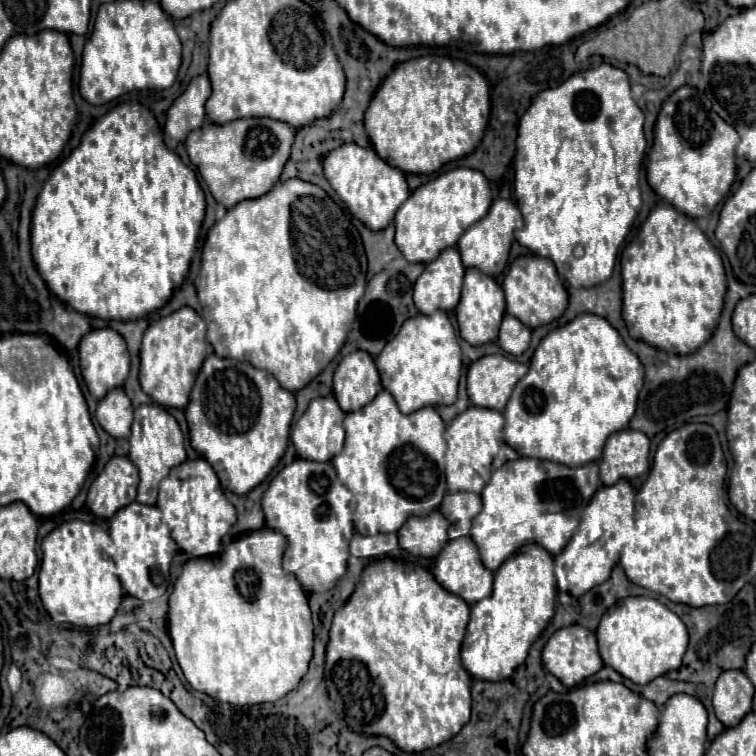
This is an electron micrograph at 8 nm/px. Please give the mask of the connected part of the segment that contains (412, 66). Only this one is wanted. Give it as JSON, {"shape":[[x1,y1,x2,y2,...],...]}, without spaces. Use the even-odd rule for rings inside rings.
{"shape":[[421,56,395,66,381,82,367,112,365,130,373,150,405,174,431,174,449,160,471,154,489,122,489,84,463,60,441,58,437,78,429,74,433,56]]}

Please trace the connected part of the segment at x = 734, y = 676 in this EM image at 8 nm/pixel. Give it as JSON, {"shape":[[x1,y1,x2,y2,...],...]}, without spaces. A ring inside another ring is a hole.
{"shape":[[729,670,721,672,715,684,713,694,713,710,715,716,729,728,737,726,741,718,751,710,751,698,753,698,753,684,741,670]]}

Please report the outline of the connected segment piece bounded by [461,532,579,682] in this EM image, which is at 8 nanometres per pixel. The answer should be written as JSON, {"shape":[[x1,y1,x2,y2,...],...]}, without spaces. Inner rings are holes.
{"shape":[[577,532,558,555,549,554,539,544,525,544,495,572,491,596,471,606,471,622,467,624,461,646,463,666,473,678,491,682,503,680,511,676,511,672,527,658,531,644,553,618,558,594,571,594,567,570,579,556,579,544,575,536]]}

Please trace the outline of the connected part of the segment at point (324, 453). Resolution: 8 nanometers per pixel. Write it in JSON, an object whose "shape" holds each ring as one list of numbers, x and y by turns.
{"shape":[[333,396,317,398,291,430,291,440,301,458,327,462,343,448,345,412]]}

